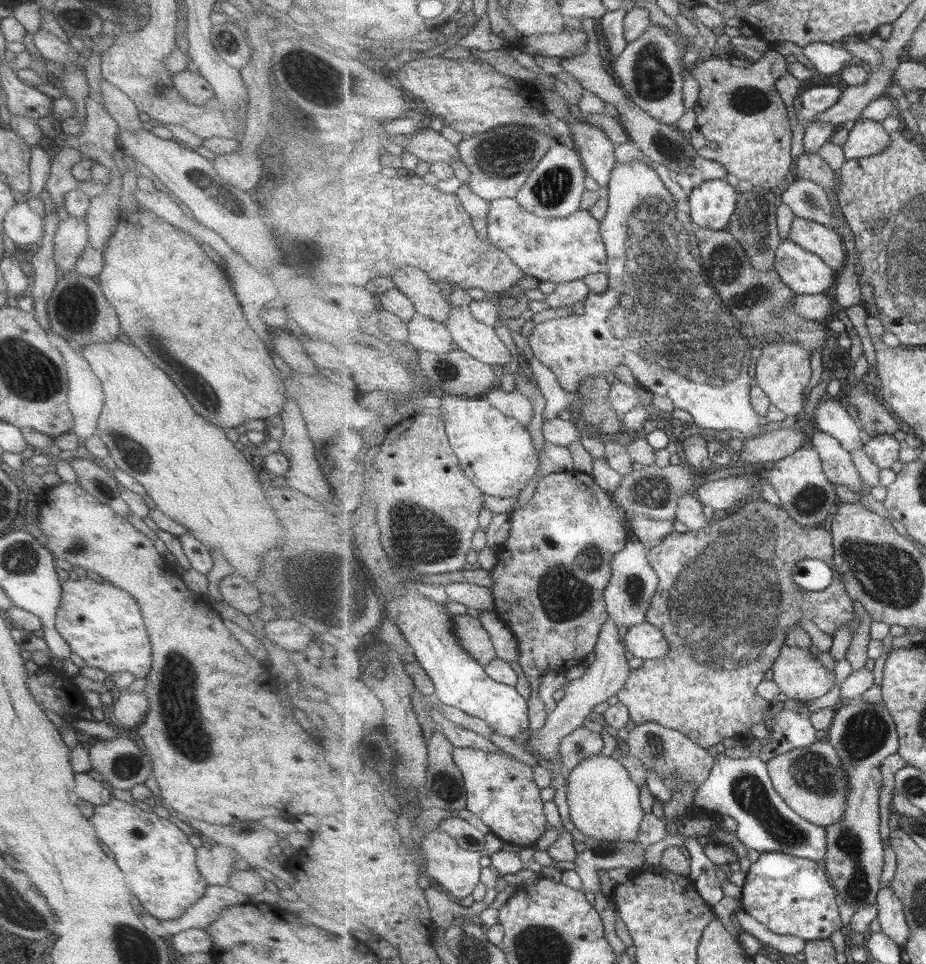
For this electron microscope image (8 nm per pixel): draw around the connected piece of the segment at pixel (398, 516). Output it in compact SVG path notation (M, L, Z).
M422 411L406 419L401 419L401 422L397 422L397 428L393 428L393 430L387 434L387 438L385 438L385 442L383 442L383 446L381 446L381 452L375 456L375 464L371 464L371 466L373 466L373 468L369 470L369 464L367 464L367 478L373 480L373 482L367 480L367 484L371 486L371 494L373 494L373 496L369 496L369 492L367 492L367 496L377 502L375 506L377 506L379 526L381 526L382 546L385 547L388 558L393 565L395 565L399 571L405 571L412 575L419 574L428 576L451 573L453 571L463 572L463 566L467 563L467 554L469 554L469 550L473 549L473 539L477 529L479 529L479 514L481 514L481 510L483 510L484 492L465 474L463 468L461 468L459 457L457 457L456 451L453 450L443 418L431 415L428 411Z

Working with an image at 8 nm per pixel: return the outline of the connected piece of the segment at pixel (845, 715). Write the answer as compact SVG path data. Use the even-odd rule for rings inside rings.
M862 698L848 705L837 707L835 721L827 736L837 749L843 769L849 775L849 802L847 812L839 824L826 828L828 853L825 857L826 870L838 894L855 911L875 905L882 890L885 868L885 844L881 840L881 812L879 792L884 788L881 767L887 757L897 754L900 734L897 722L883 702L867 702Z

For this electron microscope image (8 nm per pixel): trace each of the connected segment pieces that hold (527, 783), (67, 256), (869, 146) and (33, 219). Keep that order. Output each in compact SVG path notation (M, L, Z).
M455 747L454 761L464 774L467 810L480 818L497 838L521 848L535 847L537 840L548 833L550 822L531 765L503 751L497 753L473 747Z
M64 217L57 225L53 236L53 261L63 274L74 270L75 261L87 246L85 217L75 219Z
M860 117L850 130L848 142L842 146L847 160L881 154L891 147L891 136L883 124Z
M17 202L2 220L3 232L18 249L33 249L35 242L41 242L44 231L43 216L30 210L27 202Z

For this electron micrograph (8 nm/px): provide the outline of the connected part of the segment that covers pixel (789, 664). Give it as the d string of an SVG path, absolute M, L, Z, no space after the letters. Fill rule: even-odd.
M786 644L772 668L773 680L788 699L811 702L835 687L835 672L821 664L809 649Z

